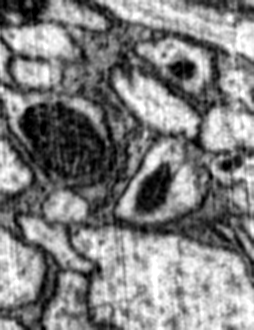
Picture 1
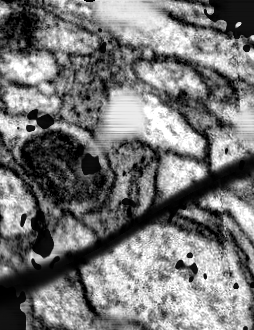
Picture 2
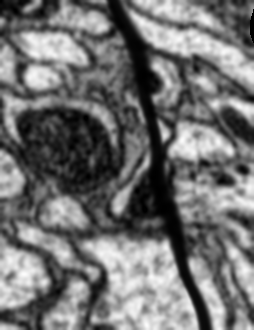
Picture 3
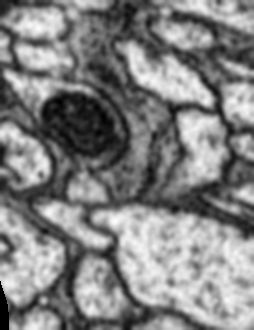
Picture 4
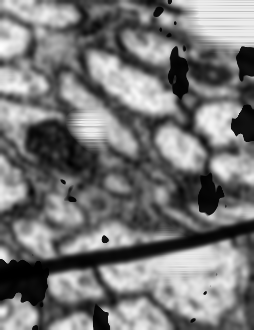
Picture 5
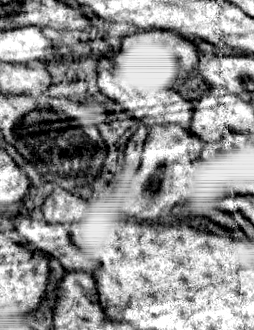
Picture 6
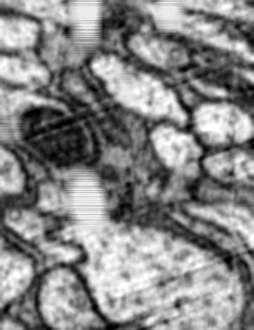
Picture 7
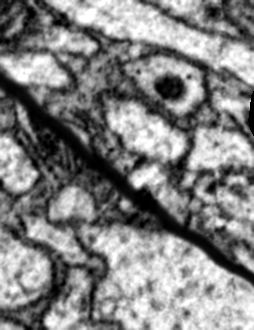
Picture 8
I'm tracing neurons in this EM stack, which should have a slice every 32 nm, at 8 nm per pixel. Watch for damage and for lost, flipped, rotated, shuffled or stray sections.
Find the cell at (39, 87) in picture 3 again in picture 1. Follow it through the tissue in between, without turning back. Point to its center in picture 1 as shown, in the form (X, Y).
(29, 74)

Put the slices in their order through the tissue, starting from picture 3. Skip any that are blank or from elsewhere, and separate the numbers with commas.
3, 8, 1, 6, 2, 4, 7, 5

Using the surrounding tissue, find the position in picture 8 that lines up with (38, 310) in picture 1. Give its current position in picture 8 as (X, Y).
(38, 308)

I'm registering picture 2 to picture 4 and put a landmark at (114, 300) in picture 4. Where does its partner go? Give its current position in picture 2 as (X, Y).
(75, 304)

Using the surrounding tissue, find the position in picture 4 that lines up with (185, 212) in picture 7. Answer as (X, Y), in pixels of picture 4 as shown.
(212, 190)

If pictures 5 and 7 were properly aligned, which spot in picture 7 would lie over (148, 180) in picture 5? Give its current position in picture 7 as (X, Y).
(141, 175)

